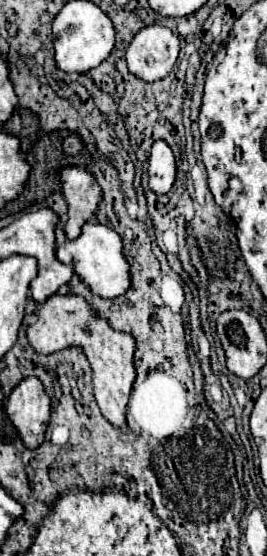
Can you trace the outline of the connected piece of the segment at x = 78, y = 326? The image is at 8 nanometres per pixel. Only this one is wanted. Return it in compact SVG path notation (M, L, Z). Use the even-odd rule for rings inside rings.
M54 294L38 310L38 320L28 328L28 340L38 354L52 354L62 348L78 346L88 356L92 366L94 396L102 416L118 430L126 430L126 410L132 394L132 384L136 380L134 352L136 340L128 332L114 330L104 316L100 316L86 298L76 294Z

